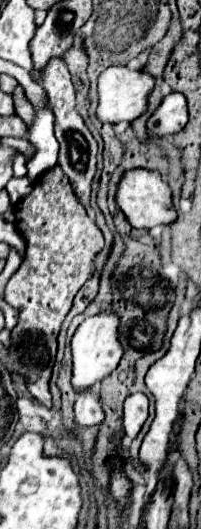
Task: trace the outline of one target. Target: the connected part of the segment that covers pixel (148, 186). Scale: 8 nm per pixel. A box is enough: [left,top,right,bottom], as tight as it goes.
[115,169,175,229]

